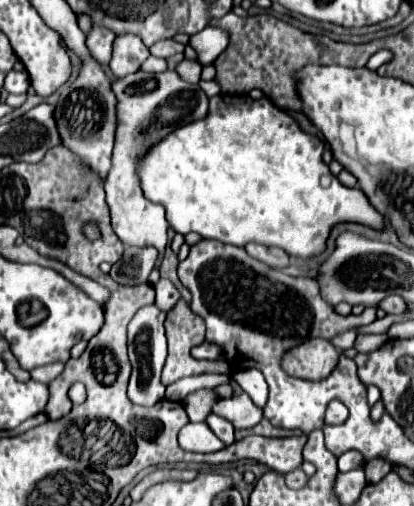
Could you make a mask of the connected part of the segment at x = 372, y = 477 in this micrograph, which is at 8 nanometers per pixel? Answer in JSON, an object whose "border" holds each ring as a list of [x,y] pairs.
{"border":[[[380,458],[368,460],[368,462],[366,462],[366,480],[368,480],[368,482],[380,482],[390,470],[392,470],[392,466],[386,464],[386,462],[380,460]]]}

